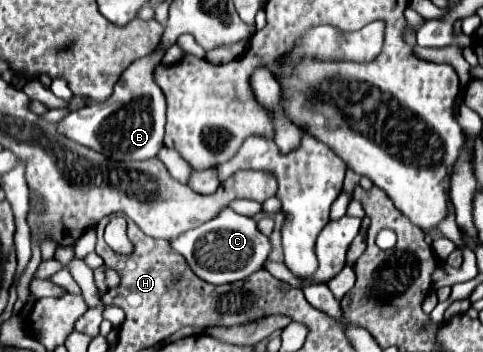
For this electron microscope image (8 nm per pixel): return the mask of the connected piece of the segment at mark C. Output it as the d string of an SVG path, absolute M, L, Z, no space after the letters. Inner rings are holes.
M223 208L209 222L193 230L187 230L177 238L171 238L169 244L177 254L181 254L187 260L191 270L209 284L227 284L247 278L255 270L263 268L263 262L271 252L269 238L257 230L255 220L233 212L231 208ZM197 246L199 246L199 258L197 258Z

